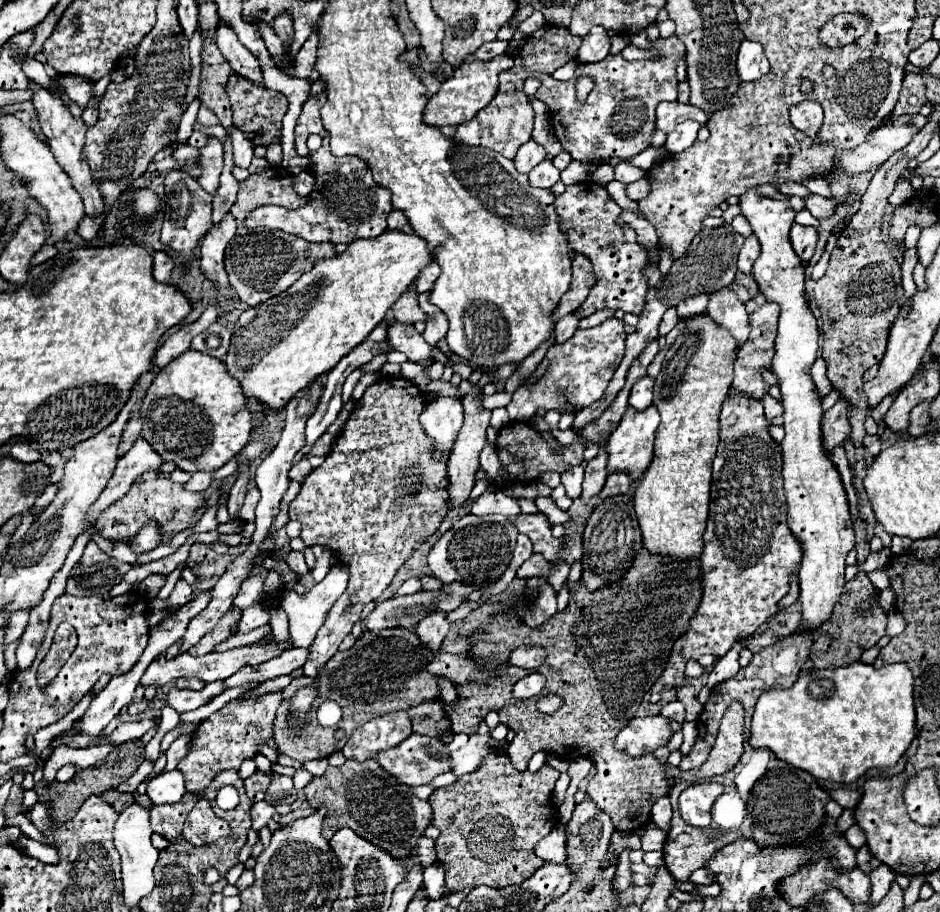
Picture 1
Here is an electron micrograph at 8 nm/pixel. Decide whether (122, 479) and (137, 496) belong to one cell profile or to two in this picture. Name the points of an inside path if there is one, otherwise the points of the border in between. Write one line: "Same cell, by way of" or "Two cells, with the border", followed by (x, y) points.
Two cells, with the border (110, 507), (112, 503), (118, 501), (120, 497), (123, 497), (130, 490), (132, 483), (135, 483), (136, 479), (140, 478), (140, 475), (151, 470)

